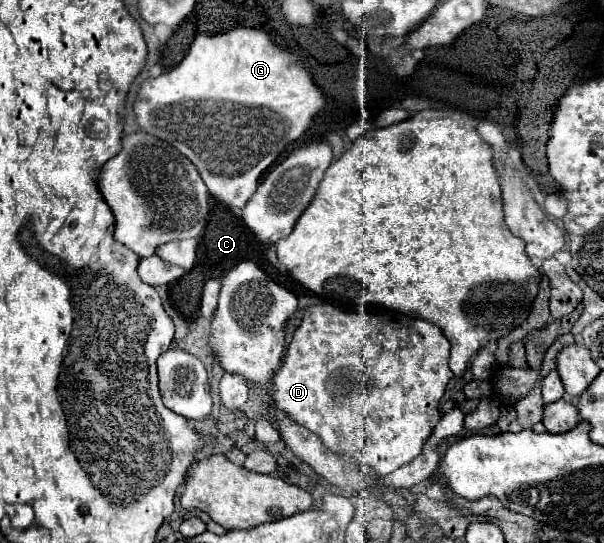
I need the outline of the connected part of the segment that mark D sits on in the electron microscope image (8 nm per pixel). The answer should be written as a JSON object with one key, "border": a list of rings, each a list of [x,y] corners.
{"border":[[[328,303],[312,305],[304,311],[284,365],[274,375],[274,401],[294,421],[314,431],[328,449],[342,457],[348,455],[354,463],[364,463],[384,477],[422,453],[422,443],[442,417],[438,405],[452,379],[448,359],[450,343],[434,323],[396,311],[373,314],[346,312]]]}

